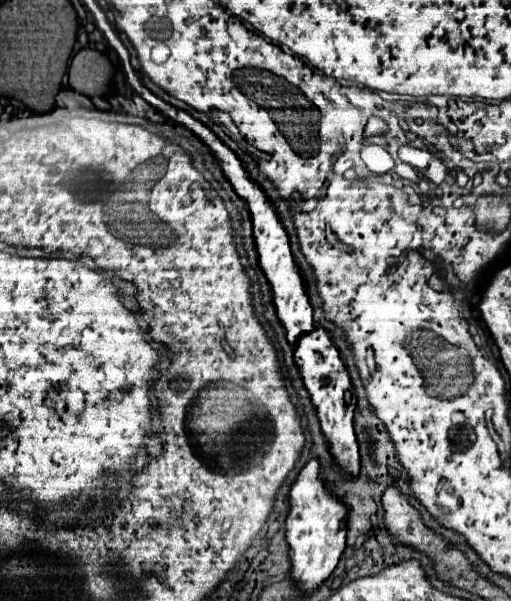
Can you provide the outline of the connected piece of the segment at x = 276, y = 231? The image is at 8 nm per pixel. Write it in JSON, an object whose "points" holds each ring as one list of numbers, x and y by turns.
{"points":[[106,19,106,41,108,41,108,45,112,47,112,51,118,55,118,59,120,59,120,63,122,63,122,67,124,67,126,79,128,79,128,83,134,87,134,91,136,91,142,99,146,99,152,107,156,107,160,113,164,113,168,119,172,119,174,123,180,123,180,125,188,127,190,131,194,131,194,133,212,149,212,153,214,153,216,159,220,161,222,171,224,171,224,175,228,177,228,181,232,183,232,187,234,187,234,191,238,193,238,197,242,197,244,201,248,201,248,209,250,209,250,213,252,213,254,239,256,239,256,249,258,249,258,257,260,257,260,267,262,267,266,279,270,281,270,287,272,287,272,293,274,293,274,305,276,305,278,319,280,319,282,325,286,327,286,339,288,339,290,345,294,345,302,333,308,333,308,331,314,329,314,325,312,325,312,305,310,305,310,301,308,301,308,291,306,291,306,285,304,285,304,277,302,277,302,273,300,273,300,267,296,265,296,261,294,261,294,257,292,257,288,233,286,233,286,229,282,227,280,217,278,217,278,213,276,213,272,201,268,199,268,195,264,193,264,189,262,189,258,183,254,183,254,181,250,179,250,175,248,175,244,163,236,157,236,153,234,153,228,145,224,145,204,123,200,123,198,119,194,119,190,113,180,111,180,109,172,107,170,103,162,101,162,99,156,97,148,87,144,87,144,83,140,81,140,77,136,75,136,71,134,71,132,65,130,65,130,53,128,53,126,45,120,41,118,31,110,25,108,19]]}

